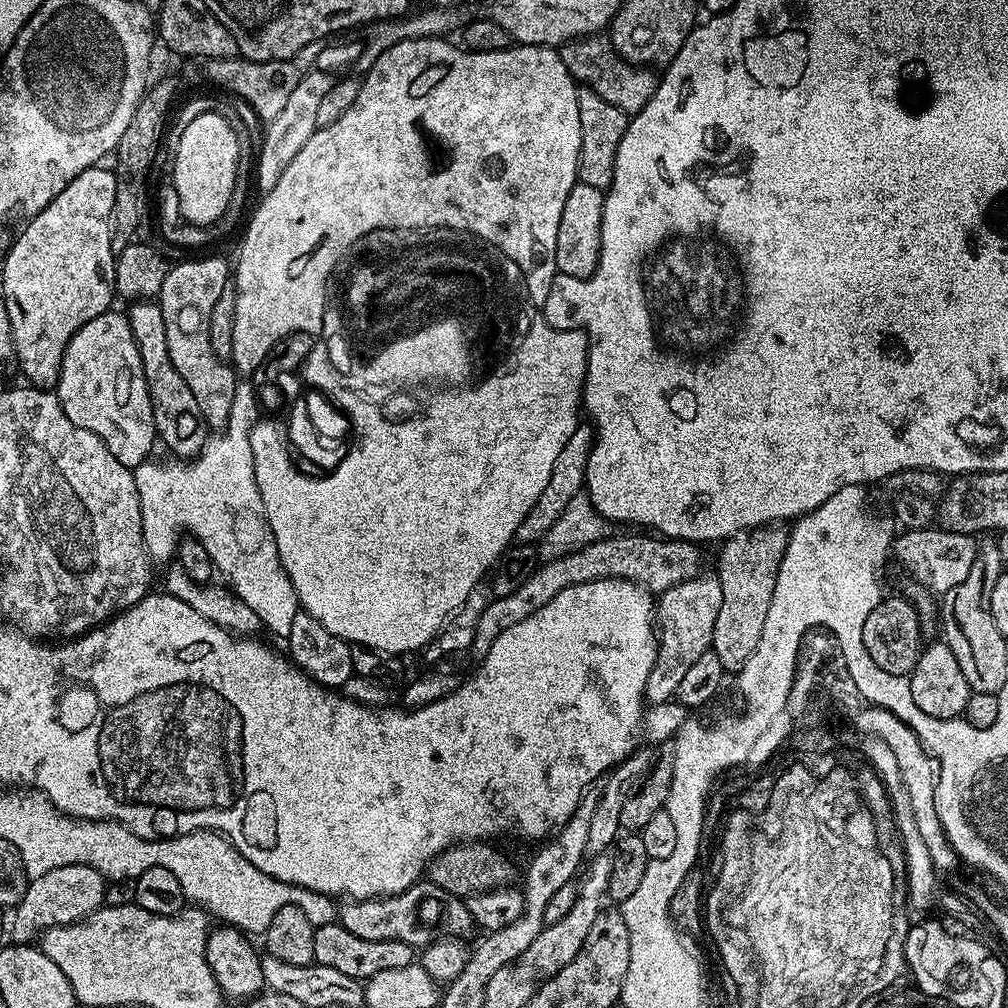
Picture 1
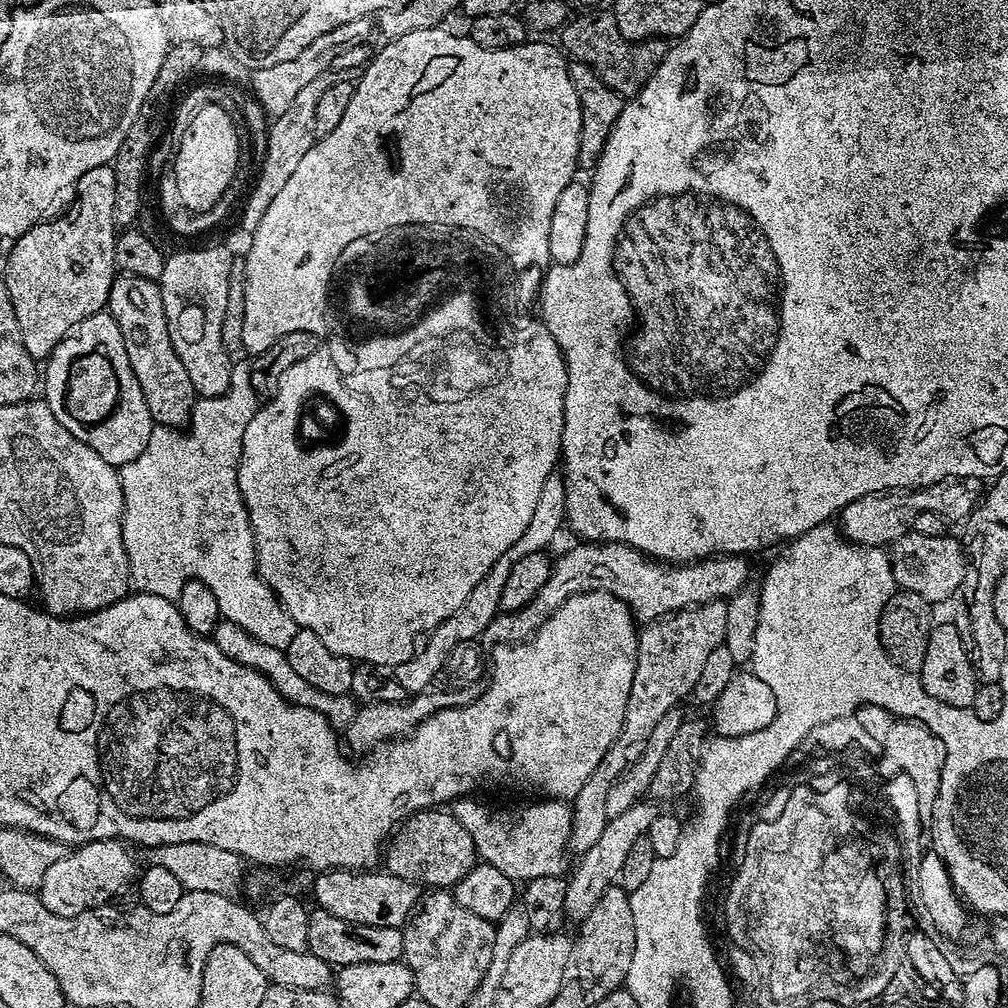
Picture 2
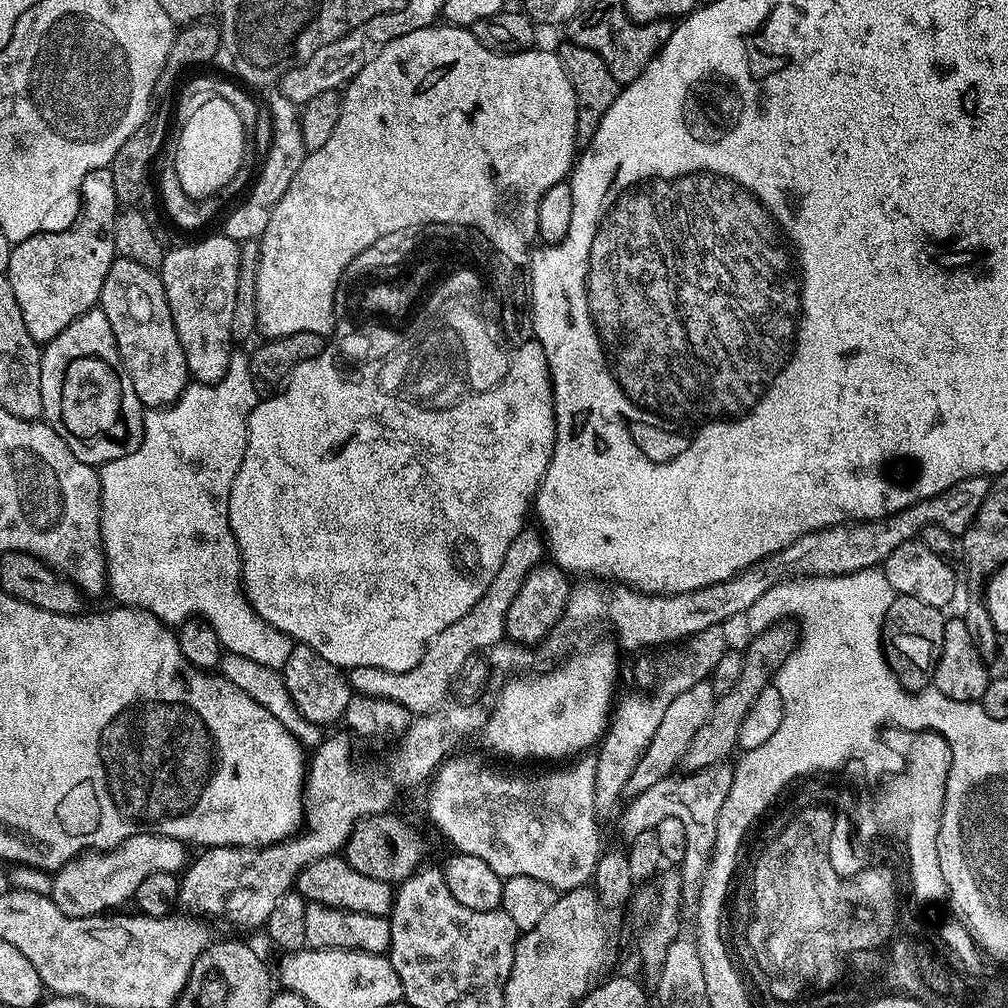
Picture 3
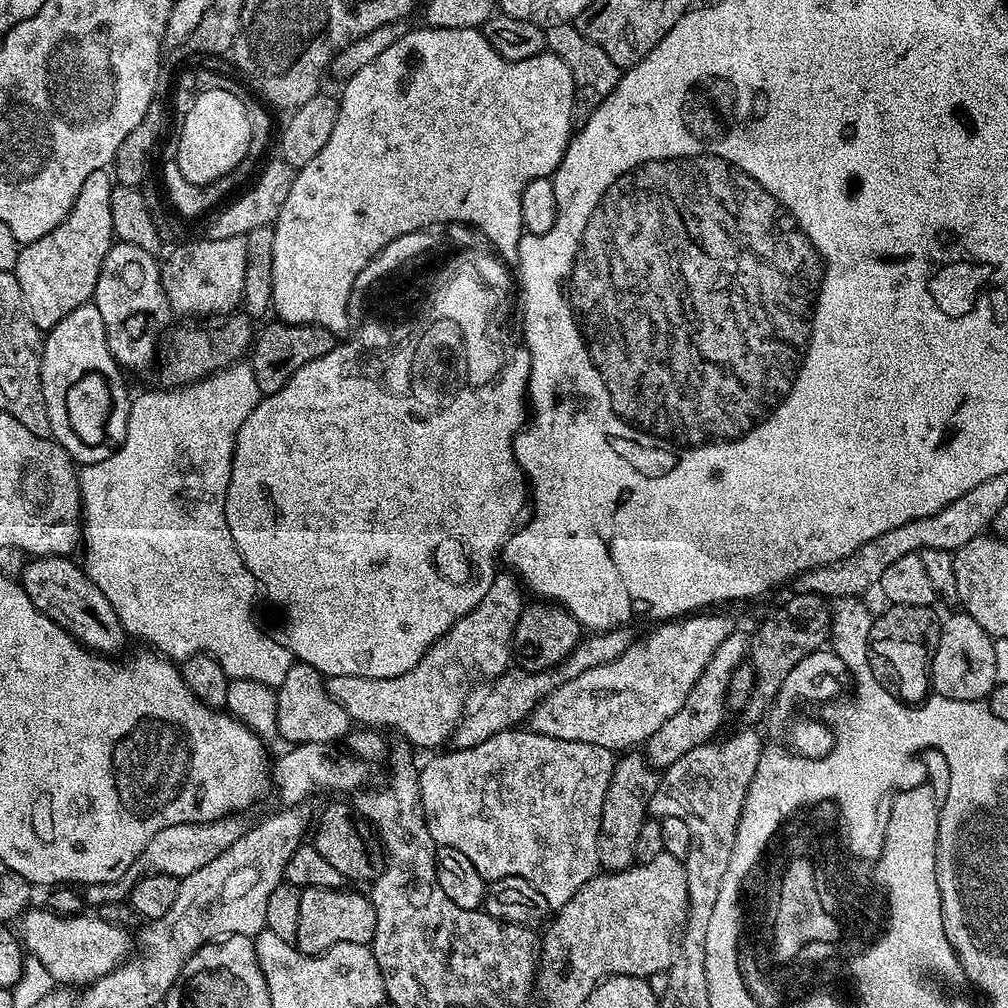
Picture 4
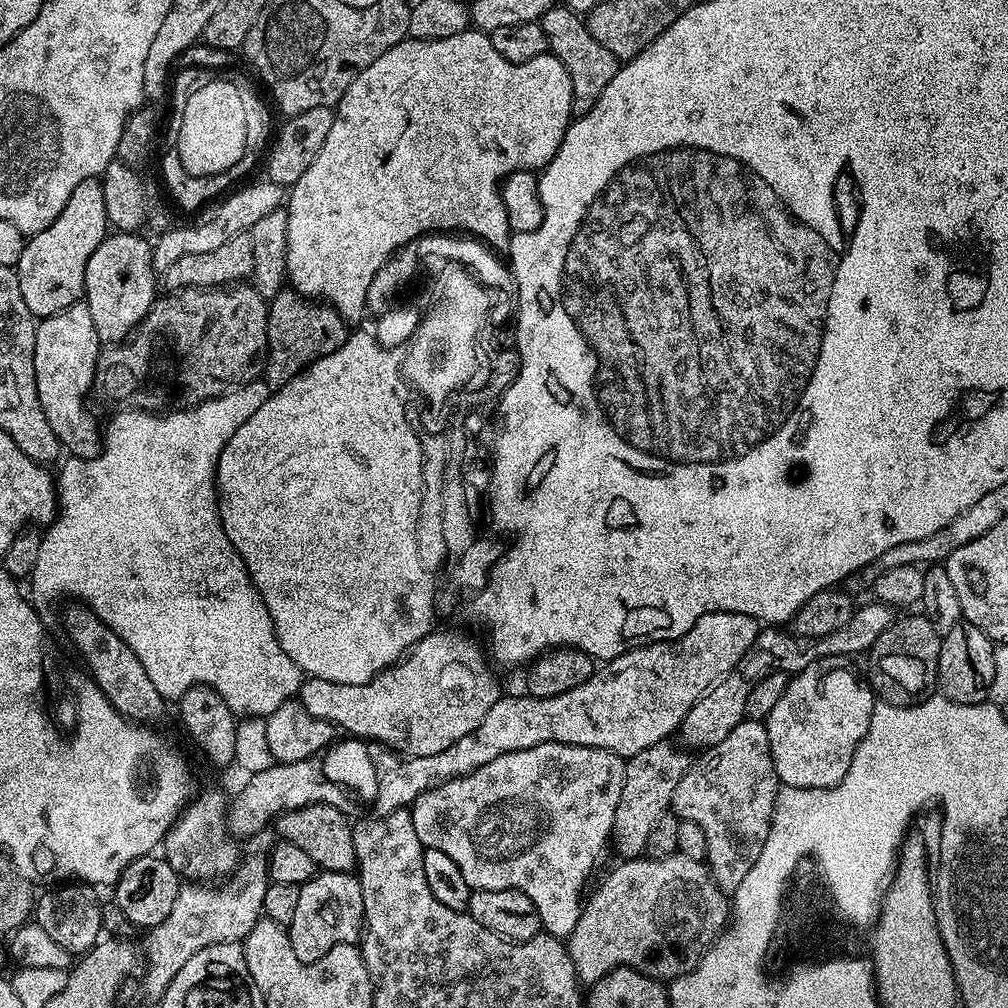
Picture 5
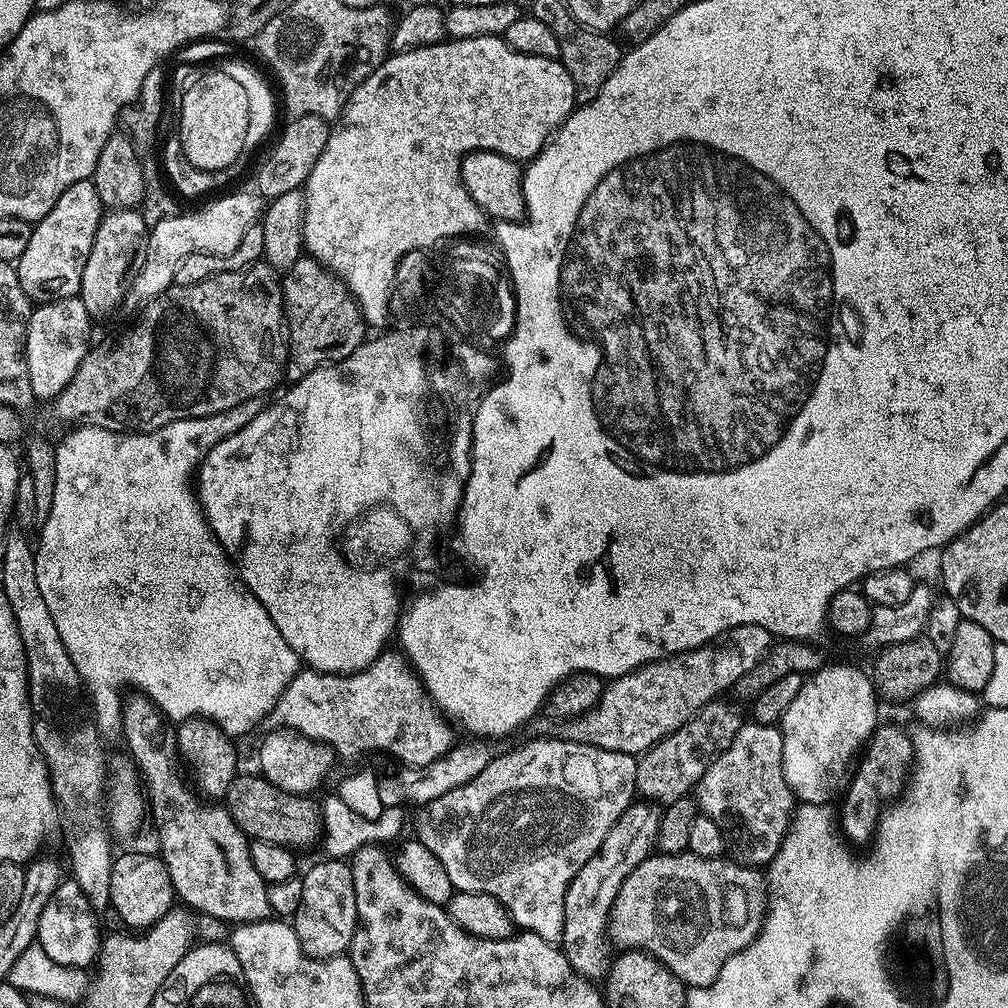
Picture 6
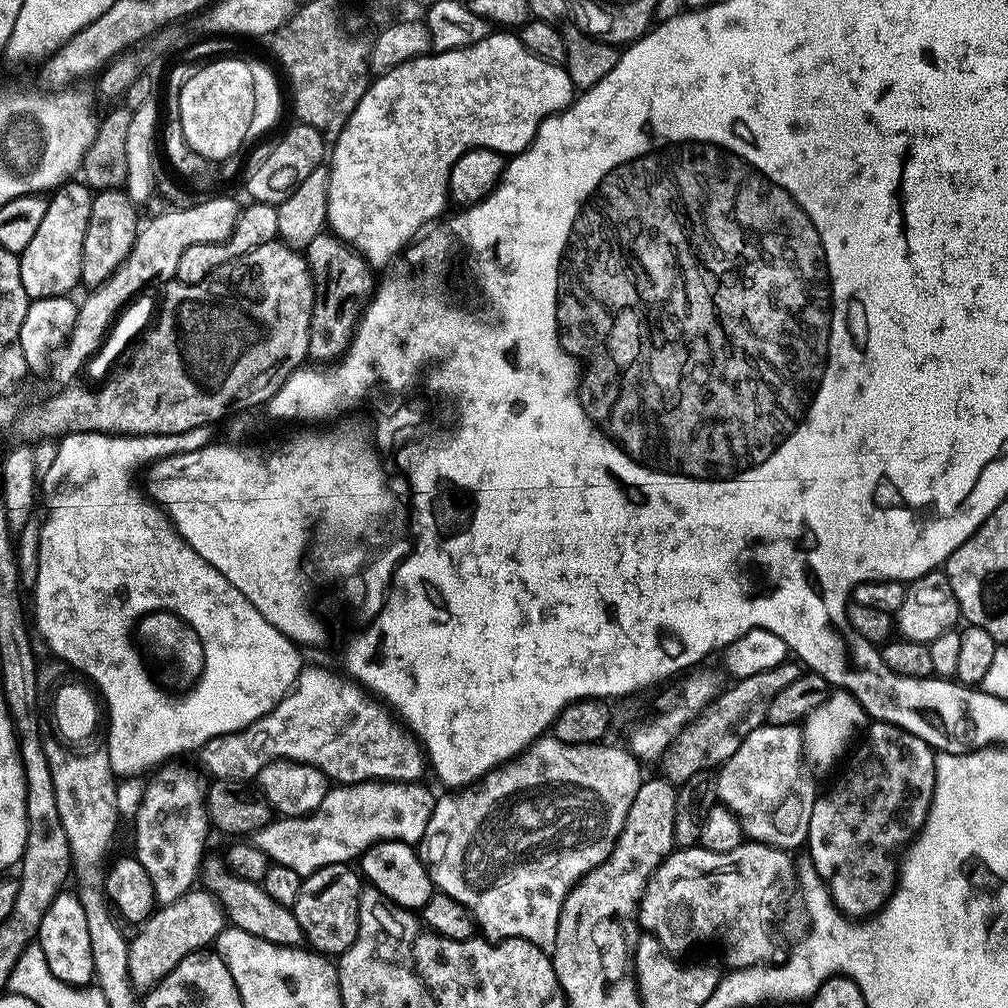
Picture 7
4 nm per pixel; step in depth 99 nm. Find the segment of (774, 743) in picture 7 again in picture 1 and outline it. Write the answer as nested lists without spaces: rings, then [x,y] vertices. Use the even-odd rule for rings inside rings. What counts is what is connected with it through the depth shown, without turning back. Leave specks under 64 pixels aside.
[[[611,855],[593,856],[583,865],[578,876],[578,887],[574,906],[570,906],[570,914],[553,924],[545,924],[544,928],[530,942],[530,950],[526,950],[522,957],[522,964],[528,972],[540,978],[553,976],[566,962],[574,962],[574,954],[582,950],[582,942],[586,942],[586,934],[590,934],[590,926],[594,926],[594,918],[605,907],[608,887],[610,886],[610,866],[612,865]]]

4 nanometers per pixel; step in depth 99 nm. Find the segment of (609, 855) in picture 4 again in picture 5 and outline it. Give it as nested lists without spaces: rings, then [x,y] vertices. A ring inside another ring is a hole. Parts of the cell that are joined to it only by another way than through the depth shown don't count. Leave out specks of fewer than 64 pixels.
[[[661,742],[646,746],[646,750],[638,750],[638,754],[625,759],[622,798],[618,802],[618,810],[614,810],[610,837],[611,847],[616,847],[621,861],[644,856],[646,838],[654,822],[658,822],[658,818],[662,818],[662,814],[671,809],[674,790],[678,790],[678,782],[682,782],[688,773],[690,763],[690,756],[687,756],[689,753],[683,747],[677,747],[672,742]]]

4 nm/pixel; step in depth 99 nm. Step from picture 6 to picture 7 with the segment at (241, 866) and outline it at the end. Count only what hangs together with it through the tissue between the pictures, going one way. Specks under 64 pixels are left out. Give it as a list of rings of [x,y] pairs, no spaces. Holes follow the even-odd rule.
[[[209,855],[204,860],[202,884],[223,908],[227,923],[231,927],[246,930],[246,934],[254,934],[258,938],[266,938],[266,942],[289,946],[301,943],[302,933],[295,911],[286,906],[278,906],[278,902],[274,902],[274,898],[270,898],[270,894],[266,894],[266,890],[260,884],[235,876],[221,857],[219,860],[218,857]]]

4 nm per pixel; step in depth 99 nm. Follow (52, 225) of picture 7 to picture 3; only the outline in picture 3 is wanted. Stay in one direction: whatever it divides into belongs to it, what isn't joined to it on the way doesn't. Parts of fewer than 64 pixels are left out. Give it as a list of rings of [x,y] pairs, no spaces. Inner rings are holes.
[[[111,167],[90,170],[80,187],[80,215],[75,222],[66,230],[40,232],[13,247],[6,275],[30,338],[50,341],[62,334],[70,322],[99,305],[106,270],[118,256],[114,246],[117,211]]]

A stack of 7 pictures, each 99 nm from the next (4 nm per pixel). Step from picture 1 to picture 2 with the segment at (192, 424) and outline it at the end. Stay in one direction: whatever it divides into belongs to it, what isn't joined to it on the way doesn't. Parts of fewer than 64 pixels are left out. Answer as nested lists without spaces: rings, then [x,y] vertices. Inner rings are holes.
[[[117,275],[110,286],[106,311],[118,322],[118,330],[122,330],[126,358],[130,358],[130,370],[134,370],[134,378],[138,378],[138,386],[142,386],[142,398],[146,398],[153,425],[183,429],[192,419],[192,408],[198,397],[178,354],[174,354],[159,283],[137,276]]]

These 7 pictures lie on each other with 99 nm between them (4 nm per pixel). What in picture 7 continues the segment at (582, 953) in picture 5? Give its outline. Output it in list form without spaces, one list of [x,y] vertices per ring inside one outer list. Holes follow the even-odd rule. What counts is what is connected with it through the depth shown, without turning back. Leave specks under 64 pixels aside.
[[[745,842],[734,850],[726,850],[726,854],[718,854],[714,850],[706,850],[699,846],[695,848],[676,848],[658,866],[658,870],[648,880],[644,887],[644,893],[640,896],[638,905],[638,924],[649,936],[656,936],[658,942],[667,952],[677,958],[684,958],[691,948],[696,948],[699,944],[708,944],[715,936],[720,936],[720,948],[724,951],[724,960],[729,965],[729,969],[752,968],[756,964],[765,963],[772,952],[772,927],[776,924],[776,919],[784,912],[784,907],[788,904],[788,899],[794,896],[798,888],[798,868],[787,851],[782,848],[771,848],[768,844],[757,844],[755,842]]]

